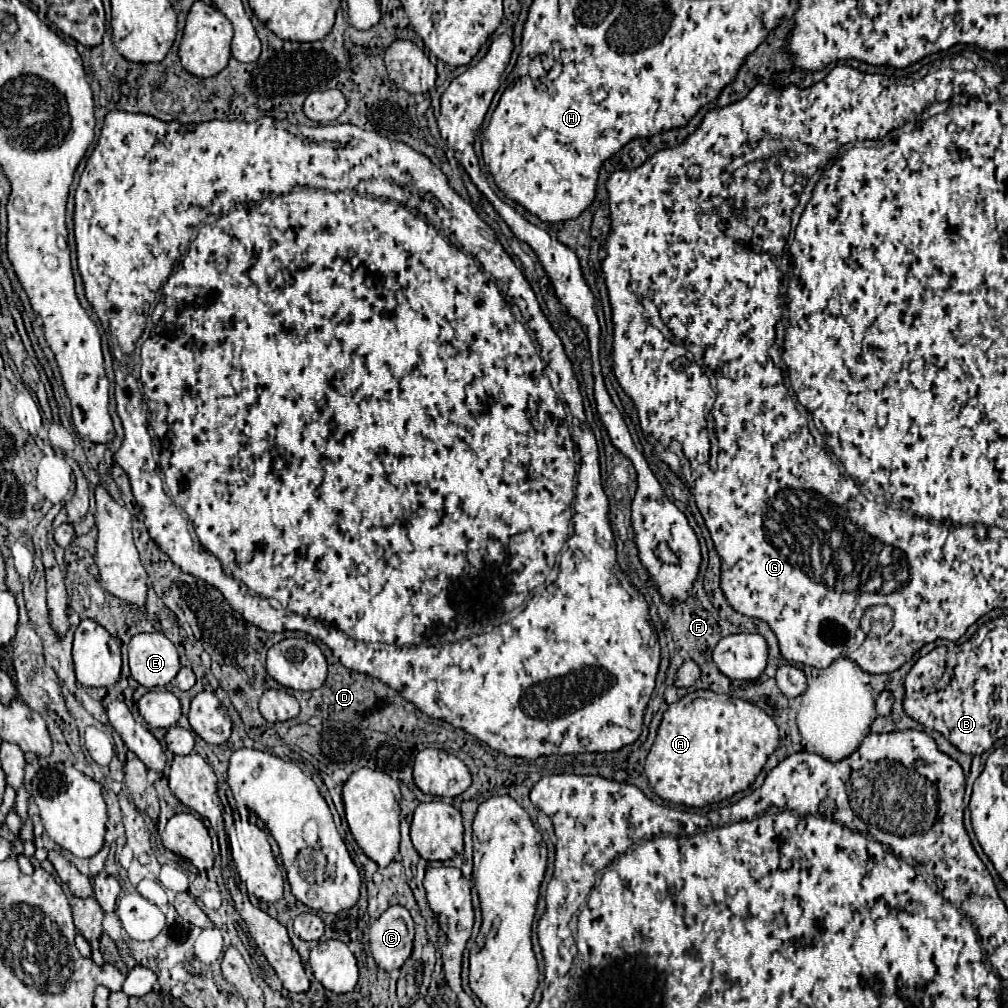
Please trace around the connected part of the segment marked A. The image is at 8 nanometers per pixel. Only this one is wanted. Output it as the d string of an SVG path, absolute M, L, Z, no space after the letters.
M693 691L683 699L669 705L665 711L657 739L645 761L645 777L651 789L667 803L679 803L687 807L705 807L733 797L745 791L761 773L767 757L779 745L779 731L775 721L757 705L731 695L719 695L713 691Z

